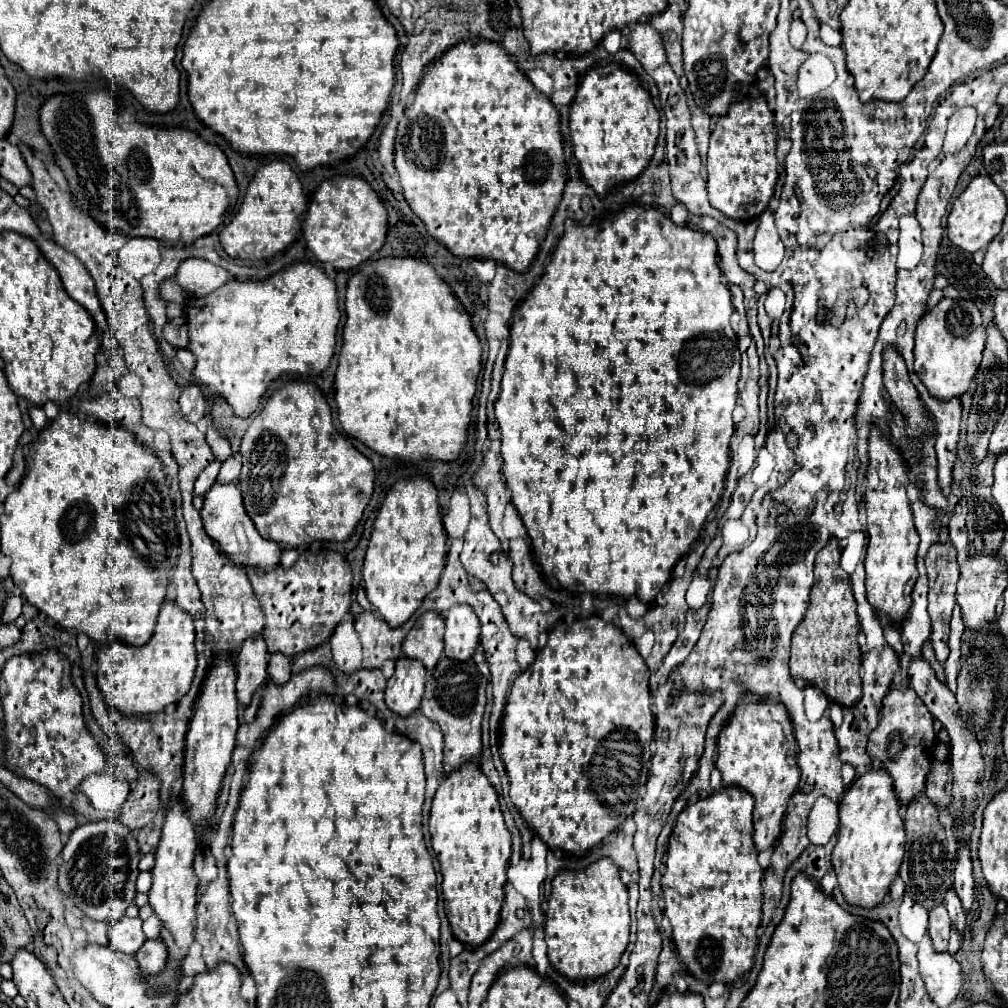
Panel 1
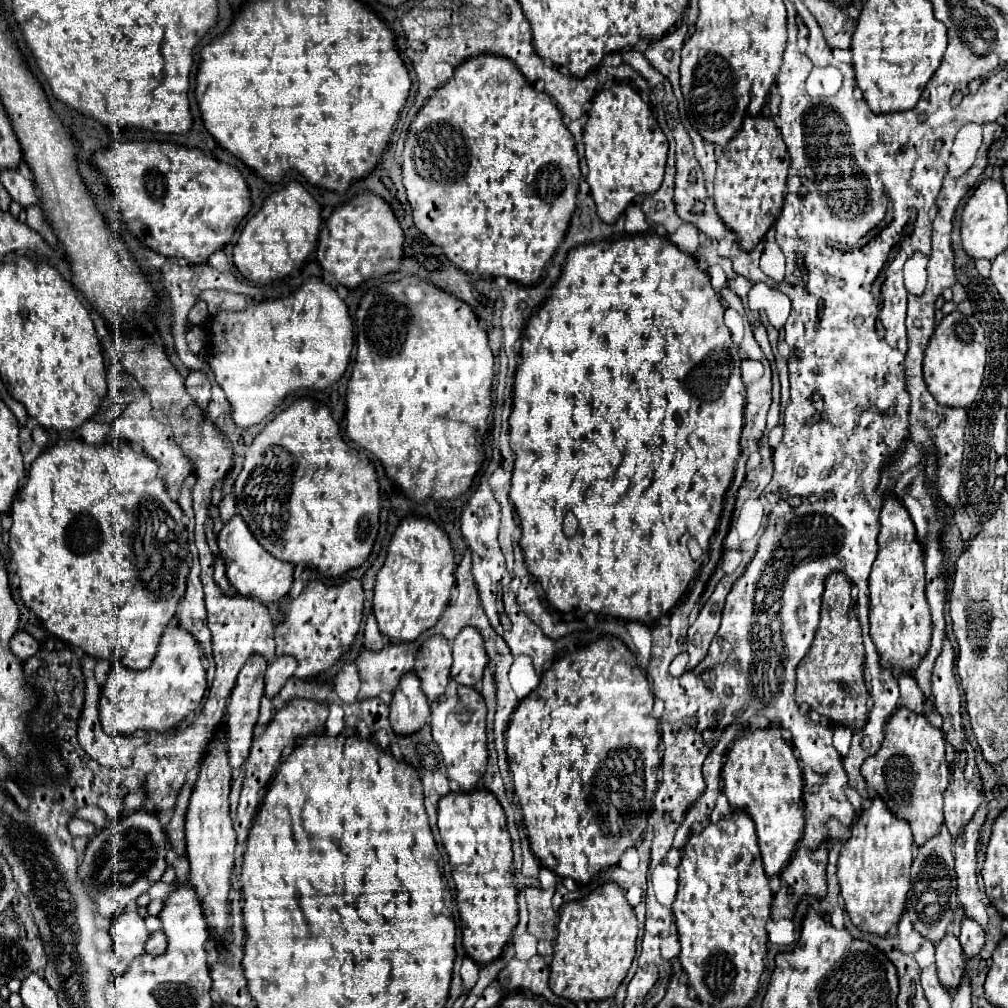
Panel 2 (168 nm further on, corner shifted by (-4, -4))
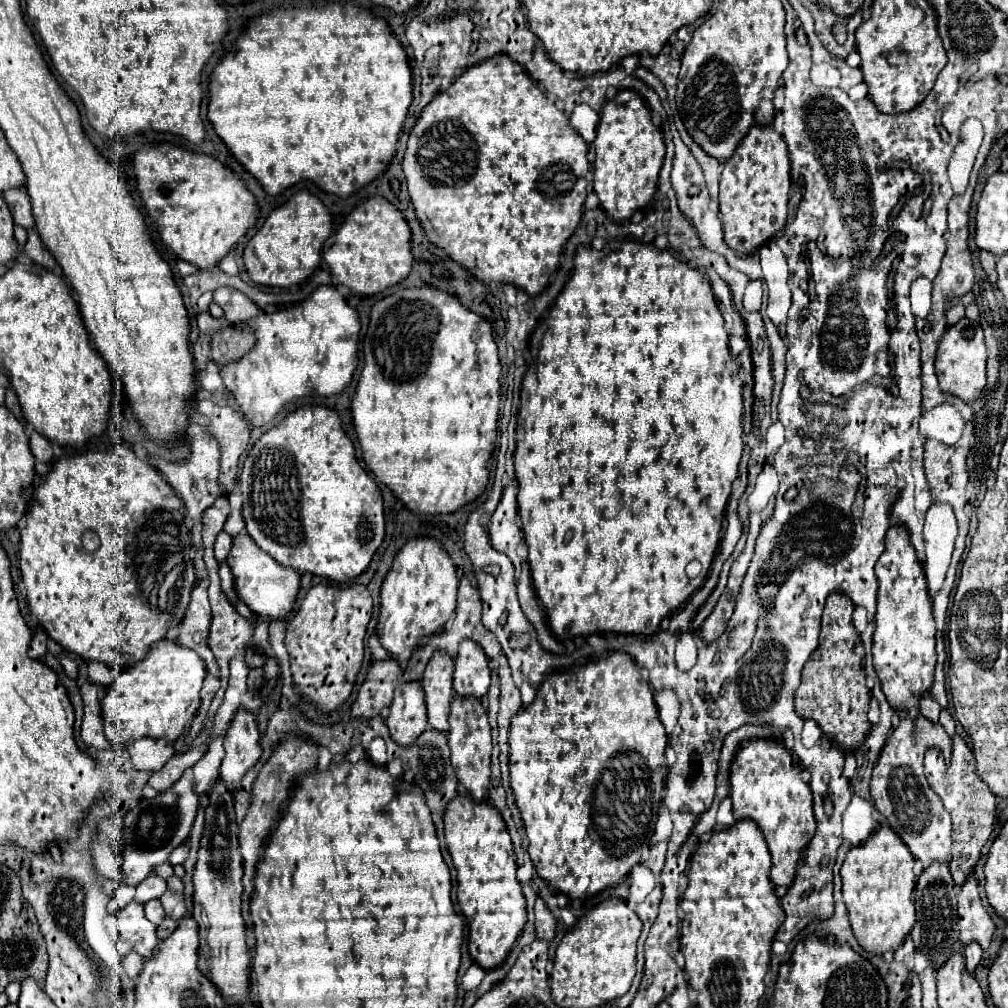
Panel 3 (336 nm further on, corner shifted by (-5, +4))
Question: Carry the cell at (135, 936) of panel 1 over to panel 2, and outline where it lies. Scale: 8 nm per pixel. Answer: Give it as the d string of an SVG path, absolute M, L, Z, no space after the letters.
M124 911L111 921L109 934L113 942L115 954L124 961L132 961L134 957L144 955L144 945L148 939L148 929L144 917L136 911Z

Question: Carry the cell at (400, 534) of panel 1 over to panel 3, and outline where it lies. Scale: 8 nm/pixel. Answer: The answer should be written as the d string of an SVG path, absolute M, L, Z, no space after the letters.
M411 537L399 549L381 587L381 615L377 623L377 635L381 645L401 663L401 667L407 665L413 649L425 643L421 641L423 637L429 637L431 633L445 627L447 619L455 611L457 585L457 569L437 539Z

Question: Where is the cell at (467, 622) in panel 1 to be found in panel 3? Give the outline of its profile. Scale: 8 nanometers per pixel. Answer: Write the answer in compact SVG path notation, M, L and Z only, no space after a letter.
M463 639L453 673L453 689L457 695L473 695L481 699L489 689L489 673L487 655L473 643L473 639Z

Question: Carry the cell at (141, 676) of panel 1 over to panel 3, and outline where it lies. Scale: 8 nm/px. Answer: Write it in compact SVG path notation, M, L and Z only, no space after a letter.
M157 641L143 661L121 671L107 689L103 697L107 737L113 743L133 743L143 735L175 741L199 709L205 673L205 663L195 651L181 647L177 641Z

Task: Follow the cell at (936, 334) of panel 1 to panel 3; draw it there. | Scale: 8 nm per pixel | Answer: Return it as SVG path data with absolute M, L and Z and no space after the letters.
M963 317L955 325L949 325L937 345L935 373L937 373L941 391L959 397L965 403L971 403L973 399L977 399L985 387L985 361L987 361L987 347L983 339L983 327L977 321L973 321L973 327L971 327L969 317Z

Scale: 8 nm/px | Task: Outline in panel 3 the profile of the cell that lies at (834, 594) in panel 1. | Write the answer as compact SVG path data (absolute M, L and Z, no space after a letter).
M839 591L829 595L823 609L819 645L805 663L801 685L795 693L795 711L803 719L813 719L829 739L835 739L839 743L843 751L857 749L871 729L871 723L867 719L871 693L867 689L867 677L863 669L865 651L861 635L853 625L851 613L853 601L847 595Z

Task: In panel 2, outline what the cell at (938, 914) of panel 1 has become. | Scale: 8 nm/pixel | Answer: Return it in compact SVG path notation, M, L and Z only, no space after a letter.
M948 933L936 945L936 967L938 967L940 983L950 993L954 993L964 977L964 957L962 957L962 947L952 933Z

